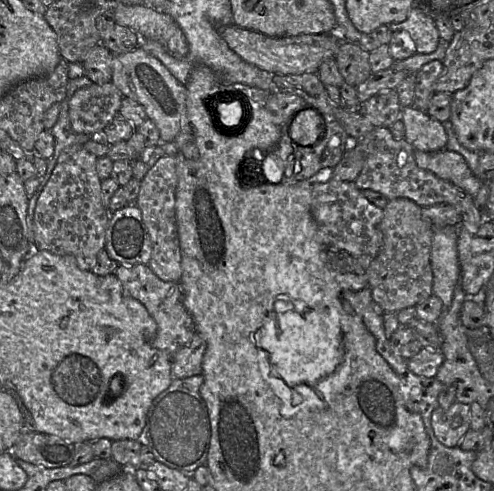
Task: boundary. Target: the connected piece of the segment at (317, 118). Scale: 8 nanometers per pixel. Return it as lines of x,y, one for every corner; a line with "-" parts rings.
306,107
290,121
288,132
291,139
299,146
312,146
324,136
325,122
318,111

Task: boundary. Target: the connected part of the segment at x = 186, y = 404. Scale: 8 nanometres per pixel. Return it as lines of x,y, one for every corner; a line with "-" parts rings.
202,374
173,379
170,386
153,400
139,440
142,446
151,450
155,461
187,475
192,475
207,461
210,427
208,412
199,392
203,381

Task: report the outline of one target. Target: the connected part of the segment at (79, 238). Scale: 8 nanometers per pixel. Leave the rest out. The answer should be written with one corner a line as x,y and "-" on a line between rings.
82,145
65,148
58,157
53,172
43,188
34,211
34,250
49,251
57,255
73,255
81,270
91,271
98,253
105,249
106,230
110,213
101,201
101,180
96,171
98,157

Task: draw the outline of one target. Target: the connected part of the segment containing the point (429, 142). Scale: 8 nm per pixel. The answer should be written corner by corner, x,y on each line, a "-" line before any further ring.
412,106
402,108
400,120
405,127
405,140
422,152
437,152
446,148
448,136
443,124

